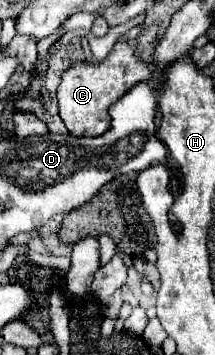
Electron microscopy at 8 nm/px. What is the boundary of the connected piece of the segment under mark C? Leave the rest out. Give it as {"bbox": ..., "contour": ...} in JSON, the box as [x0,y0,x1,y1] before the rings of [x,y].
{"bbox":[57,42,149,136],"contour":[[[117,42],[99,64],[75,62],[61,74],[57,88],[59,116],[73,136],[99,136],[109,128],[109,106],[117,102],[131,86],[149,78],[149,64],[143,62],[127,42]]]}

